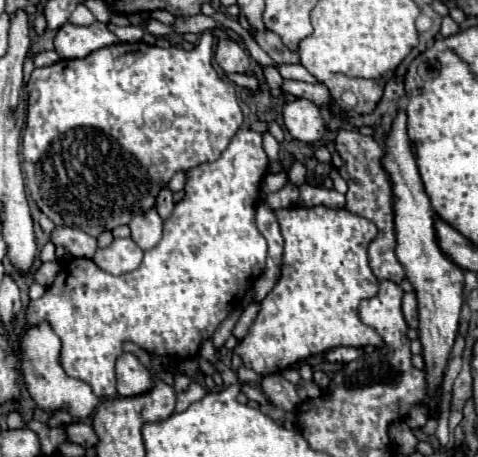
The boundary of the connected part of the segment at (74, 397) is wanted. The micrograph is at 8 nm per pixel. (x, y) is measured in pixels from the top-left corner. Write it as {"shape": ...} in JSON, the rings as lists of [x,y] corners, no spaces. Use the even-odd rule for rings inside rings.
{"shape":[[[39,324],[31,330],[25,332],[25,338],[23,338],[23,380],[25,380],[25,386],[31,394],[31,398],[35,400],[37,408],[49,412],[49,414],[55,414],[55,412],[67,412],[71,414],[73,418],[87,418],[93,414],[93,410],[97,408],[99,404],[99,398],[93,394],[91,386],[81,382],[81,380],[75,380],[75,378],[69,378],[63,368],[59,366],[59,350],[61,350],[61,340],[59,336],[51,330],[49,324]]]}

